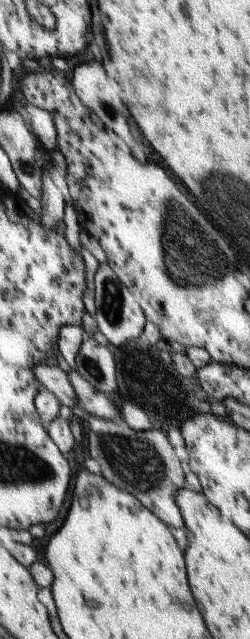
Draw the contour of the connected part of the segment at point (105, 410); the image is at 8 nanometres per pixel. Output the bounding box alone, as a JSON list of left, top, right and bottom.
[67,368,120,420]

